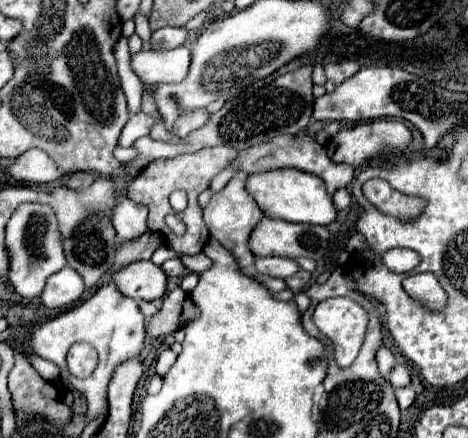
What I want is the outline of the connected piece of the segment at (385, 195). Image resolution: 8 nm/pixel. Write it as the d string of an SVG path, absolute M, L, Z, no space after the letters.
M367 181L363 185L363 193L373 207L389 217L399 217L401 221L411 221L419 213L423 213L426 200L418 197L401 195L387 181Z

